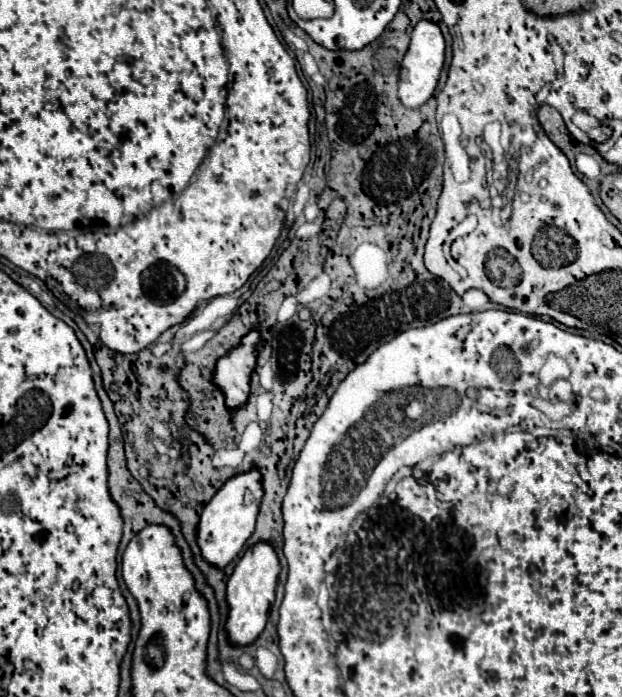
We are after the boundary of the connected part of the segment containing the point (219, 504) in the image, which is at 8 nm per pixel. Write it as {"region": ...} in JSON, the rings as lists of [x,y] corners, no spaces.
{"region":[[[252,467],[246,473],[238,473],[230,477],[220,487],[220,491],[210,499],[210,503],[202,511],[200,527],[198,527],[198,545],[208,563],[216,567],[226,567],[242,551],[244,543],[254,533],[254,523],[258,517],[262,495],[264,495],[262,475],[256,467]]]}

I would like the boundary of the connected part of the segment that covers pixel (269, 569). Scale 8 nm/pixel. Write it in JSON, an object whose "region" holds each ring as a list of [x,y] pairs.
{"region":[[[260,541],[260,543],[254,543],[252,547],[246,549],[246,553],[238,561],[238,565],[228,581],[230,613],[228,613],[228,621],[226,621],[226,631],[228,631],[230,643],[250,645],[264,631],[270,605],[276,599],[276,585],[278,585],[280,569],[282,569],[280,559],[278,559],[272,543]]]}

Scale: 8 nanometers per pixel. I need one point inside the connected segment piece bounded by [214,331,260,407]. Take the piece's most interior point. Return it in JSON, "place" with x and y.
{"place":[233,371]}

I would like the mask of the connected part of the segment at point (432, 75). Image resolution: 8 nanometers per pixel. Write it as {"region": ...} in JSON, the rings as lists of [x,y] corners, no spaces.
{"region":[[[422,19],[422,21],[418,21],[418,25],[412,31],[412,41],[410,41],[410,47],[404,55],[402,67],[400,67],[398,97],[400,97],[404,107],[418,109],[434,95],[434,89],[436,89],[438,79],[440,79],[442,65],[444,65],[444,37],[442,37],[436,23]]]}

